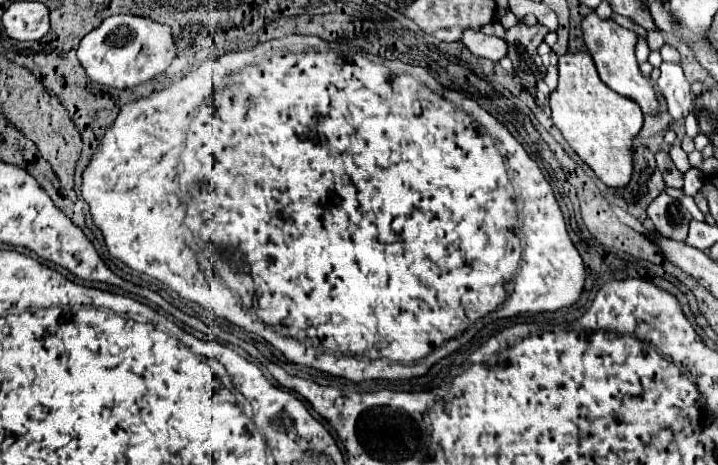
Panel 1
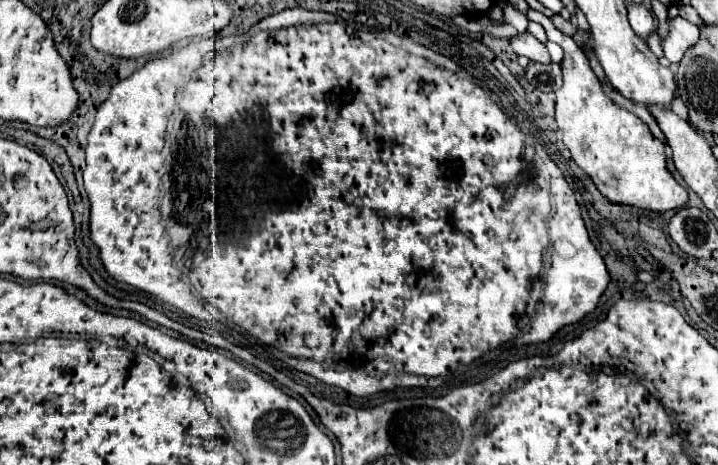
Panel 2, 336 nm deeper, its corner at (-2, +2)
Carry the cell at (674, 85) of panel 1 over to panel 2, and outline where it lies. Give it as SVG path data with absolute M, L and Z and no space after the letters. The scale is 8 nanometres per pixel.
M643 4L641 6L629 6L627 10L629 10L631 28L635 30L635 34L639 34L643 40L647 40L657 30L653 14Z

